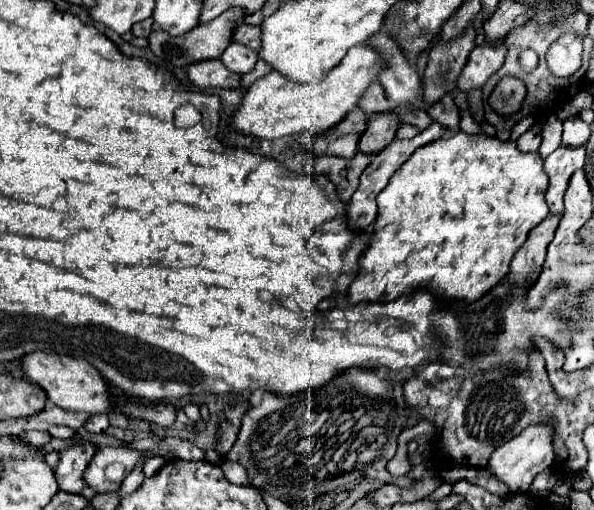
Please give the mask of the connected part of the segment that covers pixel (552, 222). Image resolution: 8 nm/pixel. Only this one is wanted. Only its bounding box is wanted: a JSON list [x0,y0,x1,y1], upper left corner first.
[508,213,562,283]

